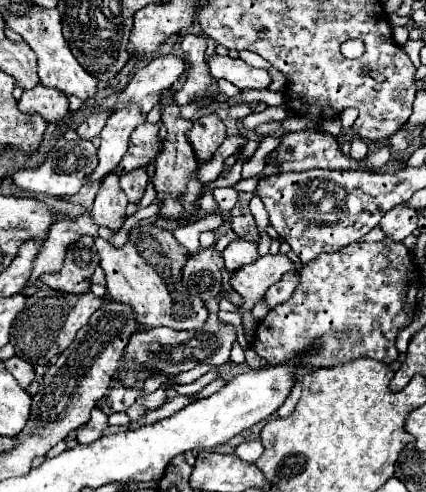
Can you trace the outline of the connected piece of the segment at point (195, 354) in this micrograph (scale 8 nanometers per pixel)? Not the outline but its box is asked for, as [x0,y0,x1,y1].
[120,313,236,387]

